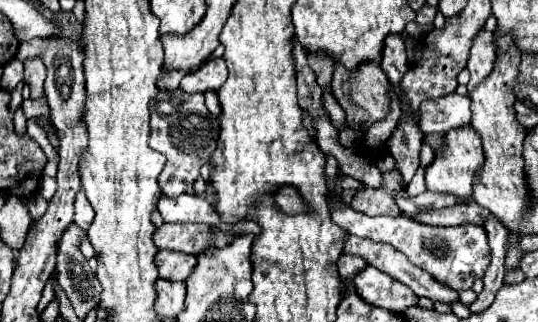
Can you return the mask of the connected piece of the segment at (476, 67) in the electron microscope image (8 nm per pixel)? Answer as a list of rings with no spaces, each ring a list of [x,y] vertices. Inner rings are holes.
[[[480,30],[480,34],[474,40],[474,46],[470,50],[468,58],[468,70],[470,70],[470,82],[468,82],[468,92],[474,92],[478,82],[484,82],[490,76],[490,70],[494,68],[496,62],[496,52],[492,46],[492,32]]]

